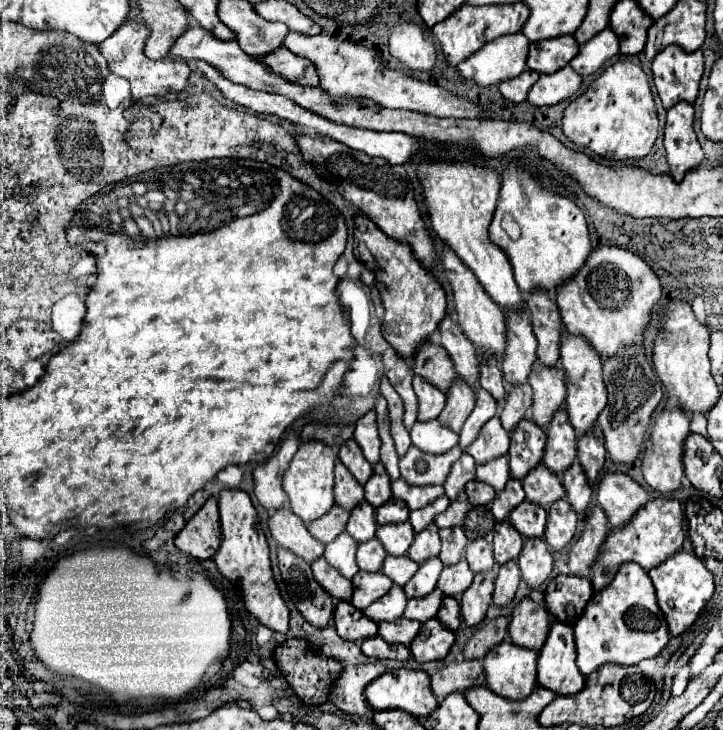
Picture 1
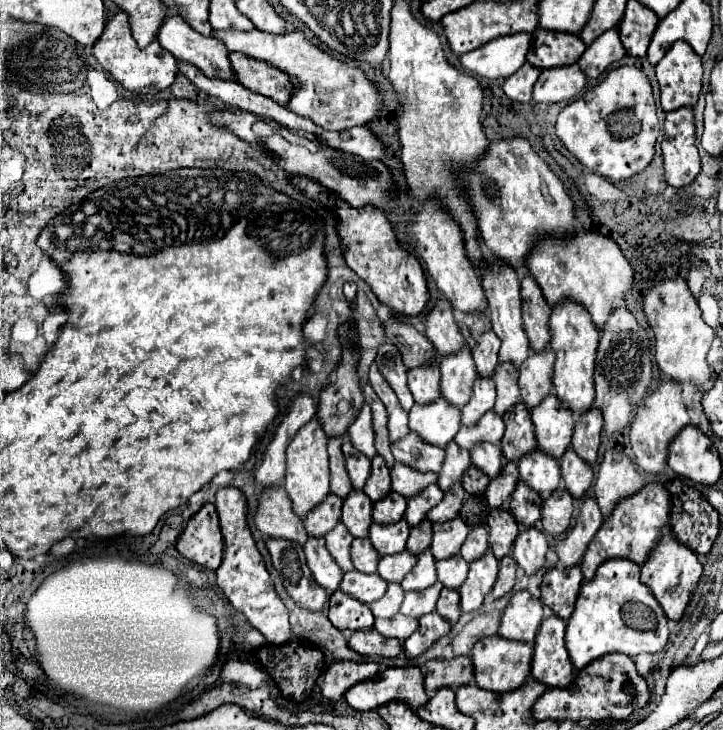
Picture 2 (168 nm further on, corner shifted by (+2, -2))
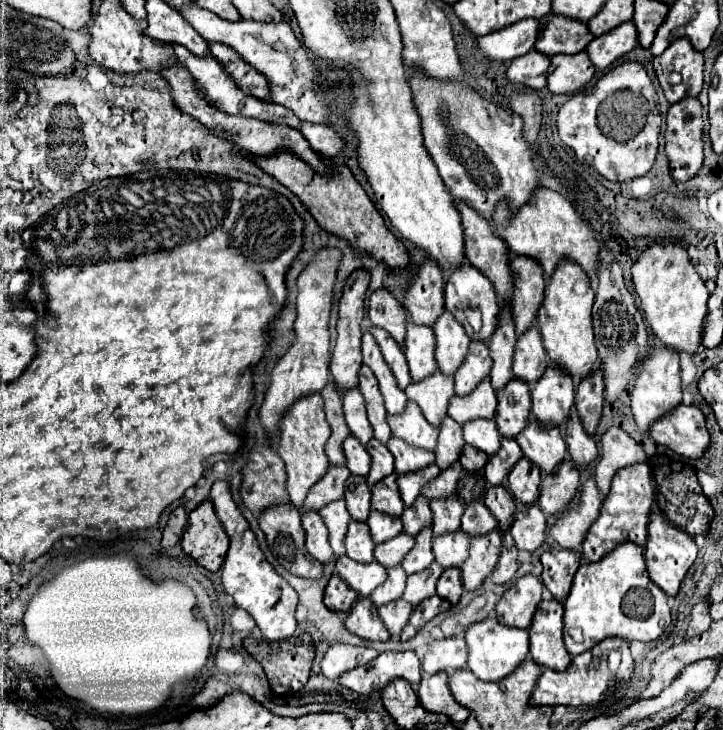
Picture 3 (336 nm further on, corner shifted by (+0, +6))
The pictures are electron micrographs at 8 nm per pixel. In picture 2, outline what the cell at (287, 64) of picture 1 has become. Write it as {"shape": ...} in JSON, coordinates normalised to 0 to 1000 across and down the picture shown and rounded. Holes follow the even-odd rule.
{"shape":[[[318,71],[315,79],[318,79],[318,90],[326,101],[326,110],[335,118],[340,118],[349,126],[360,126],[362,132],[376,134],[387,145],[396,145],[401,126],[404,126],[404,115],[393,99],[371,90],[368,85],[340,79],[329,71]]]}

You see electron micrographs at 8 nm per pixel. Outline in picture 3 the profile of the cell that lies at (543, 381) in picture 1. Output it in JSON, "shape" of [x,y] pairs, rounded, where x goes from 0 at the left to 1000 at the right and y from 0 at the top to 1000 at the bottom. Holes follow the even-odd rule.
{"shape":[[[739,447],[728,458],[716,460],[711,499],[708,499],[711,515],[722,523],[730,523],[730,529],[739,529],[744,518],[750,518],[758,501],[761,496],[758,496],[752,471],[750,471],[747,452]]]}

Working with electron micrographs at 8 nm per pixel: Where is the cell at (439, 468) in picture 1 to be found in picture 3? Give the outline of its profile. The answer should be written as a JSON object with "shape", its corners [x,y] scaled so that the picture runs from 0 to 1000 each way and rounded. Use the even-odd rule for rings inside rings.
{"shape":[[[564,551],[559,567],[537,570],[537,581],[542,586],[542,597],[559,603],[562,608],[570,608],[595,619],[603,616],[606,586],[589,578],[589,573],[581,567],[581,559],[573,551]]]}

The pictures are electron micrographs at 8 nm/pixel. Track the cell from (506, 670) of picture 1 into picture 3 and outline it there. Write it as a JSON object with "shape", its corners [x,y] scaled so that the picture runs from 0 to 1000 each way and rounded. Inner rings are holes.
{"shape":[[[683,844],[672,847],[669,852],[661,852],[658,858],[650,858],[645,866],[645,882],[647,882],[647,915],[664,929],[675,934],[689,934],[692,929],[705,926],[730,899],[733,871],[730,863],[694,858]]]}

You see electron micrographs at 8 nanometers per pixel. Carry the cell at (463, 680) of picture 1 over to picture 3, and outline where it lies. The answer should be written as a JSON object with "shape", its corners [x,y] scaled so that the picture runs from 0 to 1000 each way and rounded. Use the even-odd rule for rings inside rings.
{"shape":[[[642,871],[633,874],[614,874],[606,879],[598,879],[586,904],[584,904],[584,918],[589,923],[603,923],[603,921],[631,921],[645,915],[647,904],[647,885]]]}

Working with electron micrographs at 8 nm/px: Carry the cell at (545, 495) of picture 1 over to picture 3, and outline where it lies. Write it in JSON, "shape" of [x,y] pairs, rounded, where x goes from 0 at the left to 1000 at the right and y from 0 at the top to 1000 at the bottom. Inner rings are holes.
{"shape":[[[733,573],[728,589],[714,597],[716,611],[736,636],[741,636],[752,649],[763,649],[783,625],[783,608],[777,603],[775,586],[752,584]]]}

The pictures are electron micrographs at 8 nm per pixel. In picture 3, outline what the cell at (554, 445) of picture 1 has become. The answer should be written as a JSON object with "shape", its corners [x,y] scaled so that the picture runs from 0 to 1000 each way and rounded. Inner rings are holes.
{"shape":[[[761,501],[736,534],[736,567],[758,584],[777,584],[794,556],[794,523],[777,507]]]}

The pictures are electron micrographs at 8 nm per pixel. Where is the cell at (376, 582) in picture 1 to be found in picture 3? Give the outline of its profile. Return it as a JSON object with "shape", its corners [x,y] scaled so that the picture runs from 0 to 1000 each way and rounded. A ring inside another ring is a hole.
{"shape":[[[473,762],[465,767],[465,784],[498,816],[509,816],[517,805],[534,797],[534,778],[520,767],[512,773],[501,773],[481,762]]]}

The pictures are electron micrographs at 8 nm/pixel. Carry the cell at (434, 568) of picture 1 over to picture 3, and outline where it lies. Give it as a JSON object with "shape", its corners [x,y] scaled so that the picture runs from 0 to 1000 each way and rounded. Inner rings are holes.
{"shape":[[[586,723],[584,732],[575,734],[575,748],[556,767],[556,778],[559,778],[562,786],[575,786],[575,784],[589,781],[598,770],[600,770],[600,759],[598,759],[598,726]]]}

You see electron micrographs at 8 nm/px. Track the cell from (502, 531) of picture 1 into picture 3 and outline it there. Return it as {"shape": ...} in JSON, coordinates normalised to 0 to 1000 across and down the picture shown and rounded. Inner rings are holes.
{"shape":[[[697,666],[675,668],[669,690],[683,704],[683,710],[689,712],[689,726],[697,732],[708,721],[711,704],[714,704],[714,688],[711,688],[708,677]]]}

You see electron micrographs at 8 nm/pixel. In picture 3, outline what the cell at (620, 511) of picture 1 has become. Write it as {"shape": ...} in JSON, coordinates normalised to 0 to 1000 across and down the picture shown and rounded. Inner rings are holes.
{"shape":[[[841,586],[833,595],[833,619],[824,633],[824,663],[833,679],[838,682],[844,674],[844,660],[849,649],[866,638],[880,633],[893,633],[896,625],[891,622],[888,611],[880,608],[860,586]]]}

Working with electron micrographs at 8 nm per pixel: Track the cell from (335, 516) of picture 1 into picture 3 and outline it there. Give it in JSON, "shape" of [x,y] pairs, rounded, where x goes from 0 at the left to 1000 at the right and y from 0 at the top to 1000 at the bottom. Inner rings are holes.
{"shape":[[[456,638],[454,649],[445,655],[445,660],[437,660],[437,666],[432,666],[432,671],[426,674],[420,693],[415,696],[415,704],[423,701],[443,701],[451,690],[476,682],[476,663],[481,658],[484,647],[479,644],[479,638]]]}

